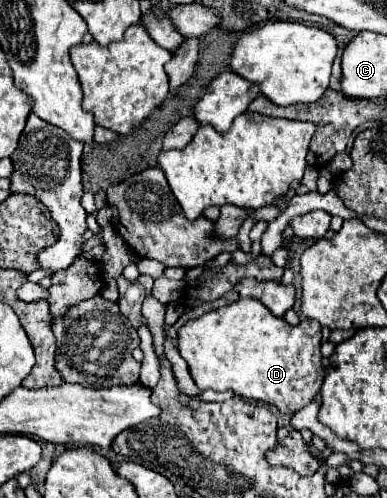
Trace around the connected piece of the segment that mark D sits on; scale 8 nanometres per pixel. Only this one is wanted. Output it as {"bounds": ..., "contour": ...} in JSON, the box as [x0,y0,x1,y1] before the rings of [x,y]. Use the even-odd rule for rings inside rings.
{"bounds":[178,299,324,415],"contour":[[[238,299],[232,305],[204,313],[198,319],[190,319],[178,329],[178,351],[188,363],[188,371],[200,391],[234,391],[238,397],[264,401],[274,405],[284,415],[294,415],[310,401],[322,387],[324,369],[320,355],[320,323],[314,319],[302,319],[298,325],[288,325],[282,317],[272,315],[258,299]]]}

